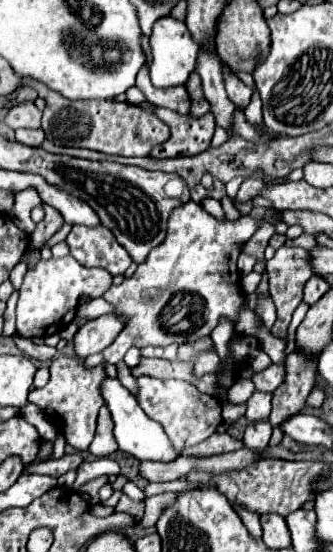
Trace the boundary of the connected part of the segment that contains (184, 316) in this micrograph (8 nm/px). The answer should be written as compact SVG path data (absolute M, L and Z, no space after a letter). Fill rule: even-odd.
M189 201L175 209L169 217L169 229L165 241L155 247L147 261L137 267L133 277L125 279L121 285L113 285L109 291L105 291L103 299L113 303L117 307L117 315L127 315L129 323L127 327L117 335L113 345L109 345L103 355L107 363L121 363L123 355L131 347L165 347L171 343L183 345L193 343L205 335L211 335L211 331L217 327L219 319L227 319L231 323L237 323L239 311L245 307L245 293L239 285L239 269L237 269L237 257L239 247L253 237L253 233L259 229L259 221L255 221L251 215L241 217L239 221L217 221L213 215L209 215L201 205Z

